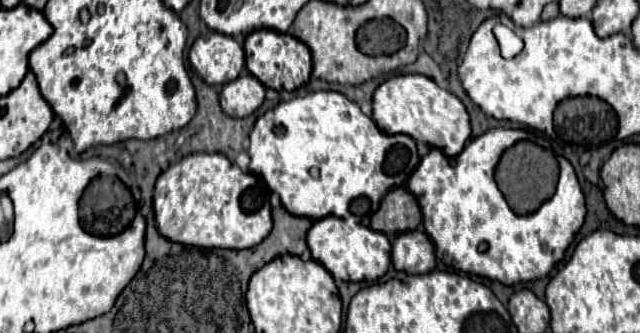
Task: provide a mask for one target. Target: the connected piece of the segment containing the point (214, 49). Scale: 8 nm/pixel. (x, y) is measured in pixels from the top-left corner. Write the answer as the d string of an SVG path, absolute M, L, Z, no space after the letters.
M207 31L193 43L189 61L205 83L225 85L239 77L245 65L245 55L243 47L233 37Z

